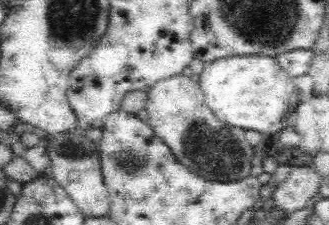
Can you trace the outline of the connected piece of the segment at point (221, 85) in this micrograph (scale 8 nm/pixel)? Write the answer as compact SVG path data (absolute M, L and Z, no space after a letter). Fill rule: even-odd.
M233 56L204 64L200 74L200 88L209 109L215 116L231 126L245 130L271 133L285 120L289 110L289 100L297 91L294 84L287 84L290 76L283 71L276 60L265 56ZM281 120L281 122L279 122Z

